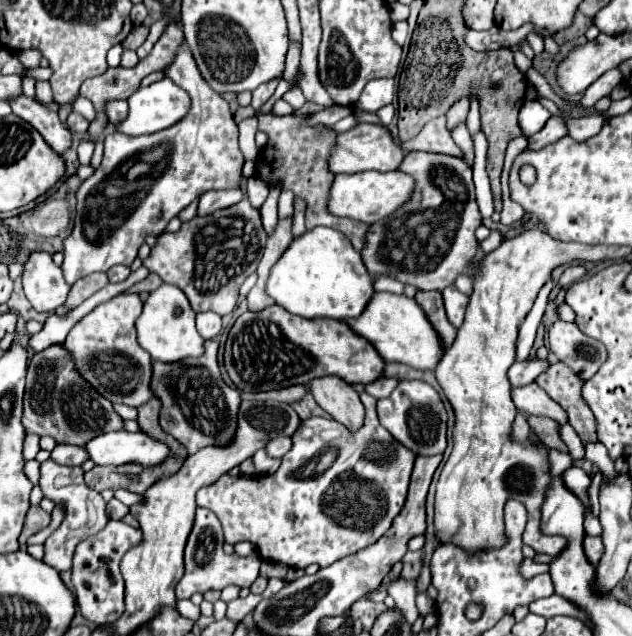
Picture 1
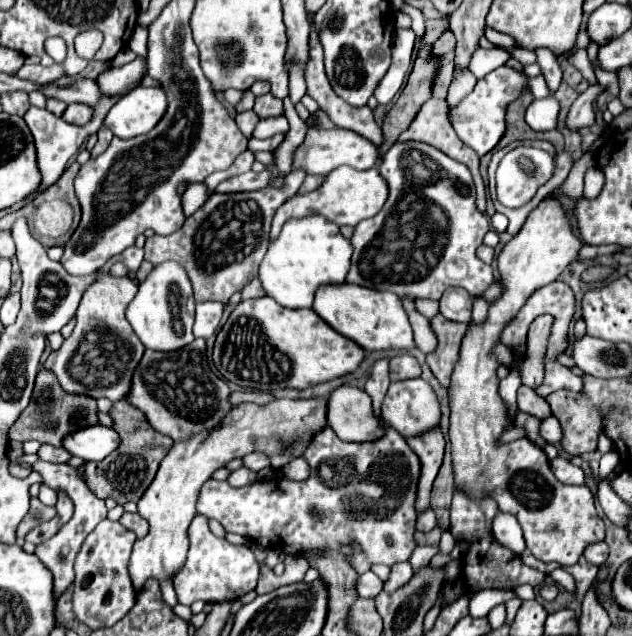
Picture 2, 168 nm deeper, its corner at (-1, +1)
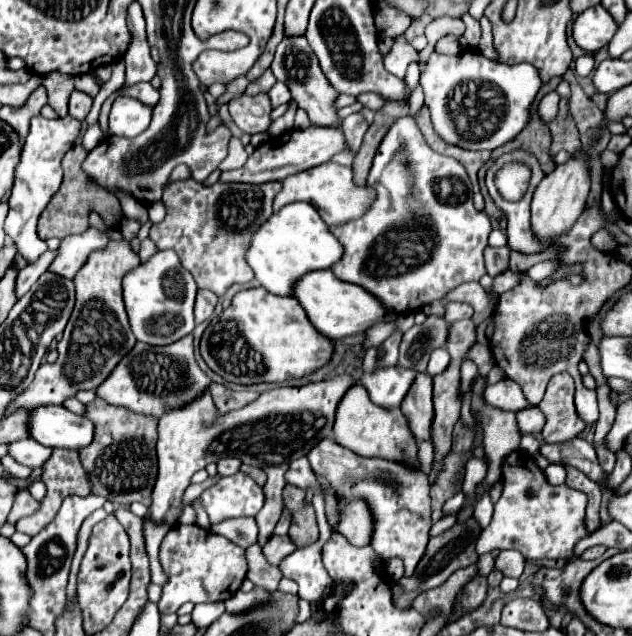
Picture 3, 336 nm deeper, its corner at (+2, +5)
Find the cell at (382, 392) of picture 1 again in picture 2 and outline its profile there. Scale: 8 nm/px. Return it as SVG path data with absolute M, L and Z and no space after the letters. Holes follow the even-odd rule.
M399 354L391 358L391 380L407 380L421 376L421 366L413 354Z

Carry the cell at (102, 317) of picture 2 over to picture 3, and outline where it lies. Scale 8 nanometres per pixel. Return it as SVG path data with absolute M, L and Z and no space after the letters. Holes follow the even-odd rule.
M110 242L104 250L92 252L88 262L74 276L76 284L76 306L64 328L64 336L58 342L56 362L44 362L36 372L34 382L24 390L8 408L12 414L16 408L36 408L40 404L62 404L68 398L76 398L78 390L96 390L114 366L134 348L136 338L130 330L128 316L122 302L122 278L128 270L140 264L136 252L132 252L130 242Z

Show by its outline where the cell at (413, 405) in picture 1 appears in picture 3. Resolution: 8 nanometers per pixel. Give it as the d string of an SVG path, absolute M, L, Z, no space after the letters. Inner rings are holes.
M396 364L390 368L380 368L372 374L362 374L360 382L368 390L370 400L376 406L392 410L402 406L402 400L412 388L414 378L416 378L416 372Z

